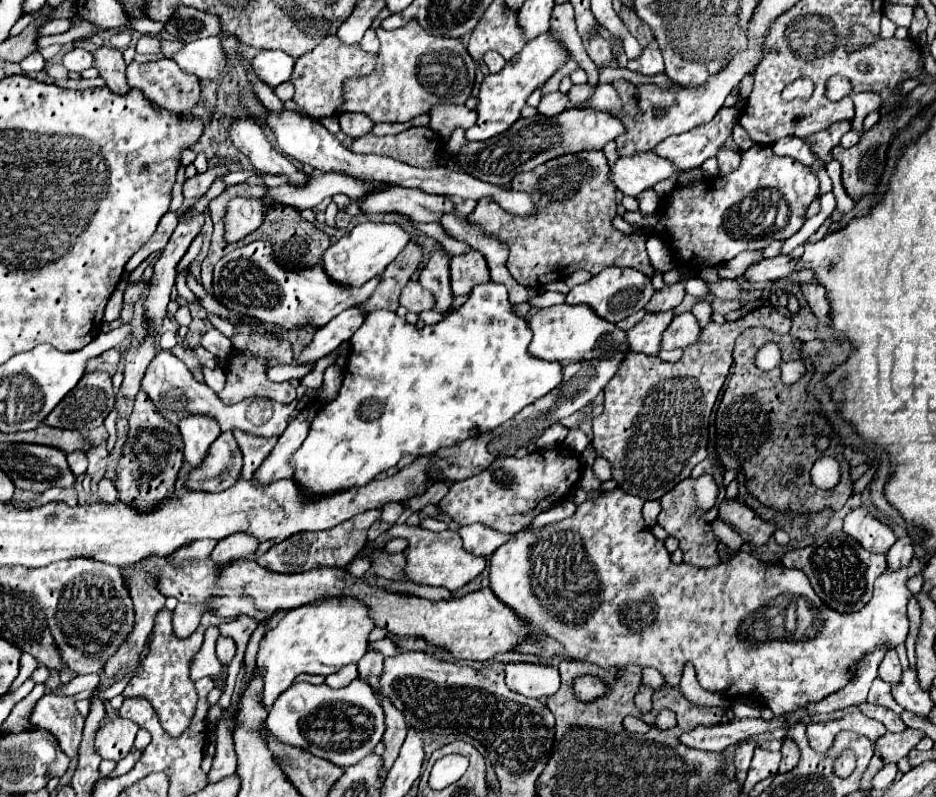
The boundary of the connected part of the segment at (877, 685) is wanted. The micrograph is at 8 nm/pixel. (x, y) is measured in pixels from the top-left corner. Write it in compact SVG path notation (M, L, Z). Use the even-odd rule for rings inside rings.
M877 677L875 681L873 681L873 685L871 685L871 689L869 689L869 699L867 699L869 703L875 703L875 705L885 705L885 707L889 707L891 711L895 711L895 713L901 713L903 709L895 703L895 699L891 697L891 685L889 683L885 683L881 677Z

